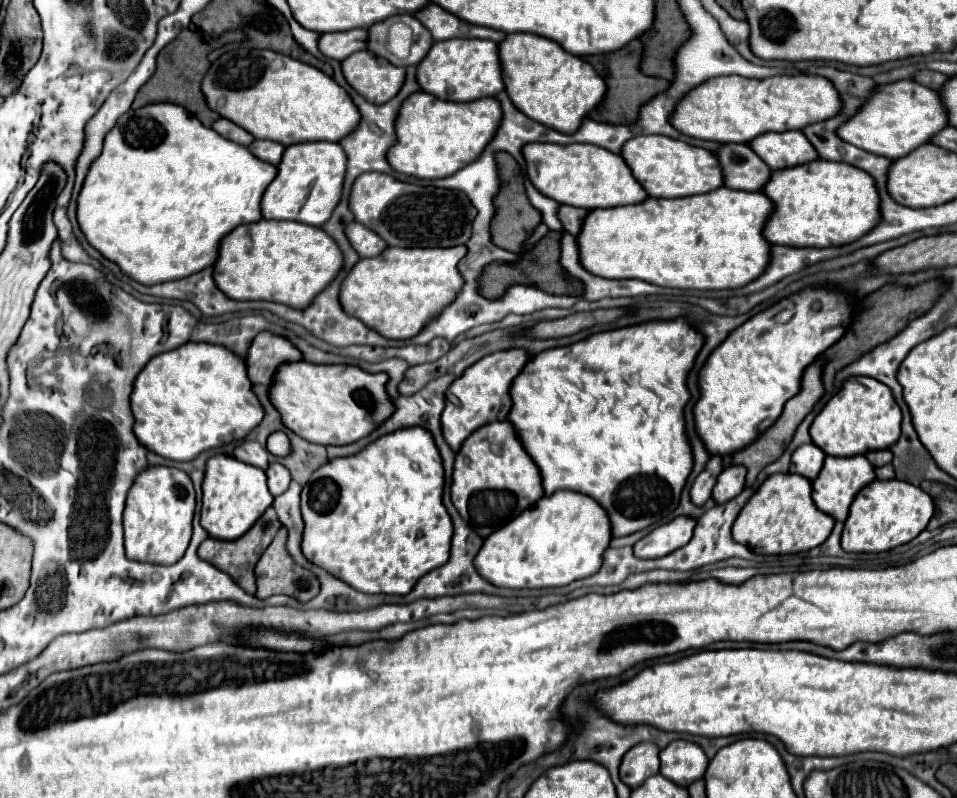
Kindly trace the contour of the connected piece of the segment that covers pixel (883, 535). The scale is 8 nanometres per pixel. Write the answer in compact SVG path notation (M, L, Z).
M873 480L853 500L843 528L841 546L847 552L887 552L911 542L929 524L935 512L933 498L919 486L901 480Z

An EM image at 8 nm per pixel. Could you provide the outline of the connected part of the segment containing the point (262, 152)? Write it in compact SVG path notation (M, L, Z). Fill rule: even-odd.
M255 140L255 142L249 146L249 150L251 150L257 158L261 158L261 160L265 160L265 162L271 162L273 166L277 166L277 164L281 162L281 156L283 156L283 152L285 152L285 146L281 146L281 144L277 144L277 142Z

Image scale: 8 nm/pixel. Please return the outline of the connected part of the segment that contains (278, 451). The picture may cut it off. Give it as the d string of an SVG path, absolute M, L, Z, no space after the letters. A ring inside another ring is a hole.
M273 432L267 440L269 452L273 452L275 456L283 456L283 446L289 446L289 438L285 436L285 432Z

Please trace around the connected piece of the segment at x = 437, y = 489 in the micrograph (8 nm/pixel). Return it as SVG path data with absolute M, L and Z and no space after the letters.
M401 428L349 457L333 458L319 468L301 492L305 522L301 552L315 566L363 594L407 594L415 582L449 558L451 518L443 506L443 464L429 430Z

